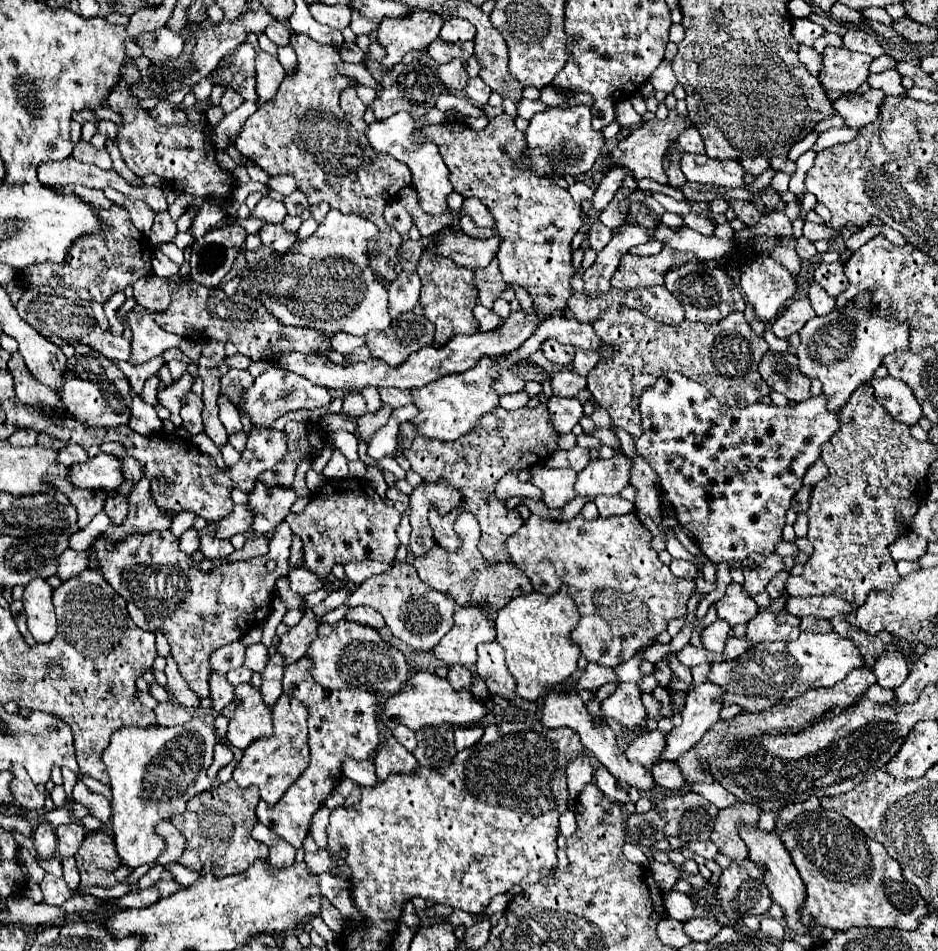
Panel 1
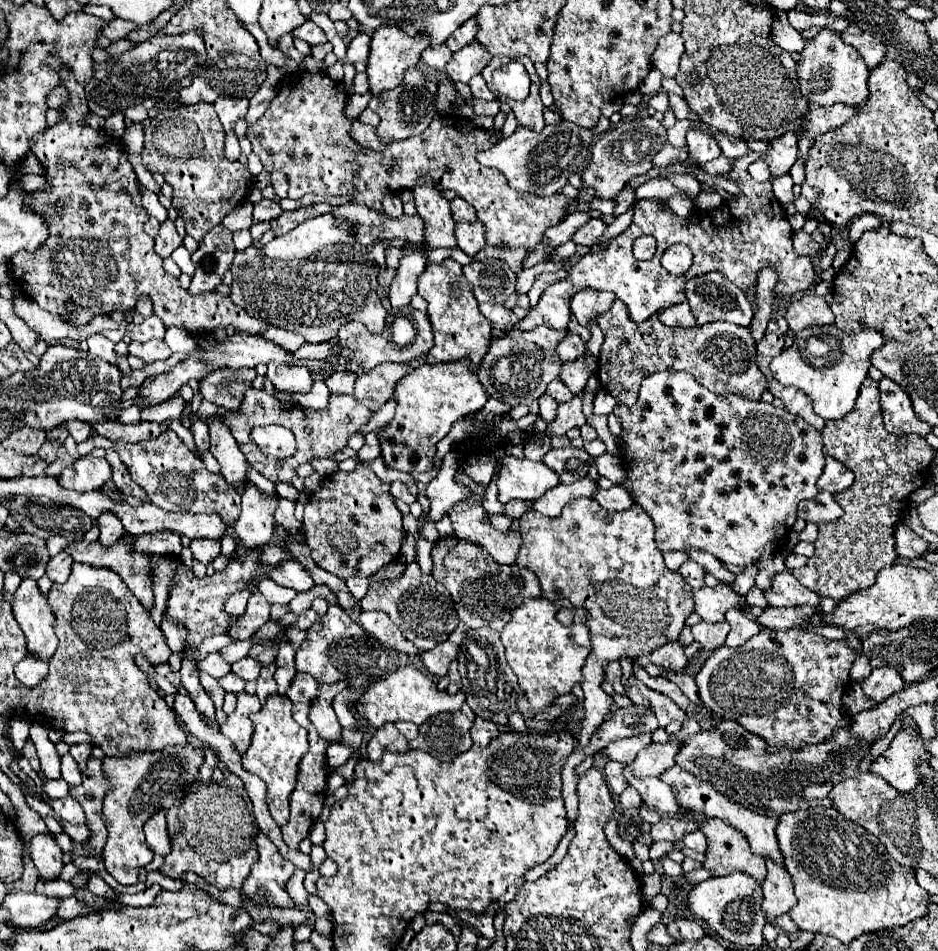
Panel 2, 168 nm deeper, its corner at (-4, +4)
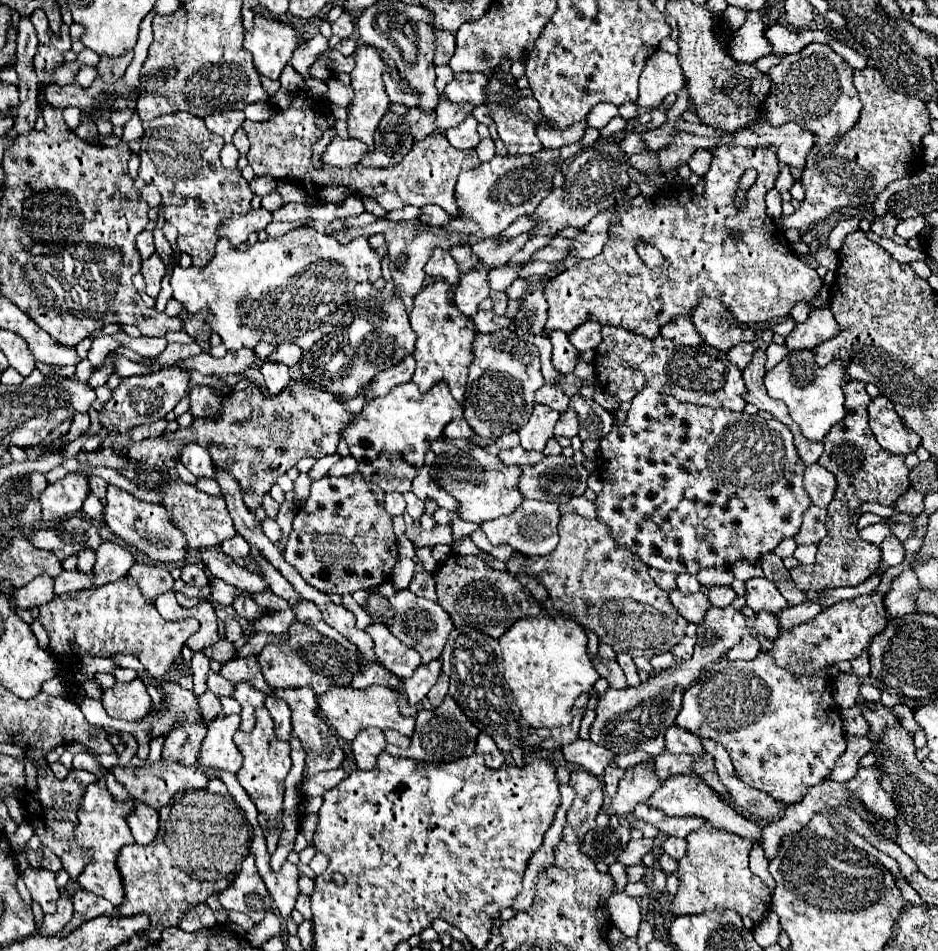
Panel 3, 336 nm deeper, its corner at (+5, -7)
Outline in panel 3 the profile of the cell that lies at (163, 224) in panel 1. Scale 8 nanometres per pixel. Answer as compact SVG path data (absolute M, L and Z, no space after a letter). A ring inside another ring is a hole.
M154 254L152 258L144 260L142 262L142 276L146 280L146 294L152 296L152 298L158 298L158 292L160 292L160 282L166 274L166 268L164 268L164 262L158 254Z

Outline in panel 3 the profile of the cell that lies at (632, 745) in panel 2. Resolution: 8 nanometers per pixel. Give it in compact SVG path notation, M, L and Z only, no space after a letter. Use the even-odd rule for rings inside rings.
M580 738L568 746L562 746L560 752L568 764L582 766L586 772L594 776L602 776L604 768L612 764L612 758L614 758L614 754L608 748L596 746L594 742L580 740Z

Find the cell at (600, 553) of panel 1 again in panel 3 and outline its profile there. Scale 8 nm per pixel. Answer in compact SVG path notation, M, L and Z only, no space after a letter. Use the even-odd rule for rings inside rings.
M570 514L560 518L558 532L560 542L552 554L526 558L516 552L516 556L506 564L512 576L518 572L538 576L542 586L548 590L548 602L544 604L546 610L554 608L576 616L584 630L594 630L600 642L606 642L616 652L626 652L632 658L652 658L670 652L672 646L682 640L688 620L672 610L668 594L654 584L648 566L640 564L640 560L636 560L628 550L612 544L604 524Z

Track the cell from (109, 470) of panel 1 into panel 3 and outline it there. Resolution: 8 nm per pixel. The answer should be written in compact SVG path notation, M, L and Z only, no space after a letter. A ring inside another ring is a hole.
M76 472L60 478L54 484L48 484L40 494L42 520L66 520L82 508L82 502L88 496L88 480Z

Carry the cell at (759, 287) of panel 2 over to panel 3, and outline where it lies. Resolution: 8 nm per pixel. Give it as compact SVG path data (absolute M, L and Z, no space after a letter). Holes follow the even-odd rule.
M738 344L736 348L730 348L730 350L728 350L728 360L730 360L736 368L744 370L744 368L748 366L748 362L752 360L754 350L756 350L754 344Z

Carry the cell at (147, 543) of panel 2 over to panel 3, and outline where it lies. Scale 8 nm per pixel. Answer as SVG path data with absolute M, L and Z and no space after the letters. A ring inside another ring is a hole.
M104 542L96 552L92 586L98 588L118 578L124 578L132 568L132 564L134 564L134 556L132 552L128 552L128 548L118 546L114 542Z

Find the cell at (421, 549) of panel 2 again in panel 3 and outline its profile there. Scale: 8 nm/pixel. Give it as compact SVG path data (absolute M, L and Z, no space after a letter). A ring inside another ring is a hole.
M424 570L414 576L414 580L408 586L408 590L414 592L416 596L420 596L420 598L428 598L428 600L436 602L436 580Z

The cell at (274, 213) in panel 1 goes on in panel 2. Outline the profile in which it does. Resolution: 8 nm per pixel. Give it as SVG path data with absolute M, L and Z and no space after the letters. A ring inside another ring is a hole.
M261 199L259 203L255 203L255 209L253 209L253 221L271 221L275 217L279 217L283 213L281 205L273 199Z

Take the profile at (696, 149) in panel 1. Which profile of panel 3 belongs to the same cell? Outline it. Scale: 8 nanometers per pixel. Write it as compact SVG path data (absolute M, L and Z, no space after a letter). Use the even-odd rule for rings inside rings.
M700 150L700 152L694 152L694 154L692 154L692 158L688 160L688 166L690 166L690 170L692 170L694 174L704 176L704 174L708 172L708 168L710 168L710 162L712 162L712 152Z

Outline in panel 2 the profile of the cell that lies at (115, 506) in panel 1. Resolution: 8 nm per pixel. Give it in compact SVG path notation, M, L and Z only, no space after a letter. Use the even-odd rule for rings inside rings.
M111 511L101 513L101 517L99 517L99 529L101 529L99 539L103 541L103 545L113 545L119 537L125 535L121 519L115 513L111 513Z

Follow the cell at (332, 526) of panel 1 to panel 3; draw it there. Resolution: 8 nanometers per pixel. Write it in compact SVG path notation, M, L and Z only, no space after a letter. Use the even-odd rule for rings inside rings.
M358 472L352 476L330 478L324 476L312 482L310 498L294 516L292 532L286 544L286 562L316 590L326 594L346 594L356 590L376 590L384 584L398 560L396 536L392 530L392 516L384 510L384 492L376 484L368 484Z

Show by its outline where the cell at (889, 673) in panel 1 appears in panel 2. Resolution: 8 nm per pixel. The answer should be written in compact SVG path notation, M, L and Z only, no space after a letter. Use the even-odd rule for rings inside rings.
M881 667L881 669L873 669L873 673L861 683L861 687L875 703L881 703L893 693L899 693L905 687L905 681L897 673L897 669Z

